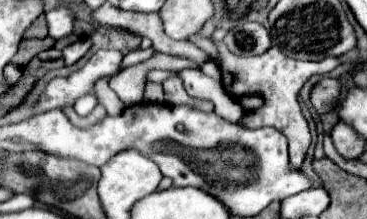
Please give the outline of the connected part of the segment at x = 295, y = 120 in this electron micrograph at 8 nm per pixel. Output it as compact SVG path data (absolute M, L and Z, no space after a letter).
M219 42L217 48L219 48L219 68L221 68L221 74L223 74L225 90L229 94L237 96L237 98L241 98L245 94L261 94L265 98L265 108L247 112L241 126L247 126L247 128L273 126L279 132L283 132L289 140L291 164L295 168L299 168L303 164L303 158L305 158L305 154L309 150L309 144L311 144L311 132L309 132L307 120L301 114L299 102L297 102L299 90L303 88L303 84L311 76L327 74L327 72L335 70L341 64L341 60L339 58L327 58L323 62L299 62L299 60L293 60L293 58L285 58L285 54L277 46L271 46L267 52L259 54L255 58L235 56L227 50L227 46L223 42Z

